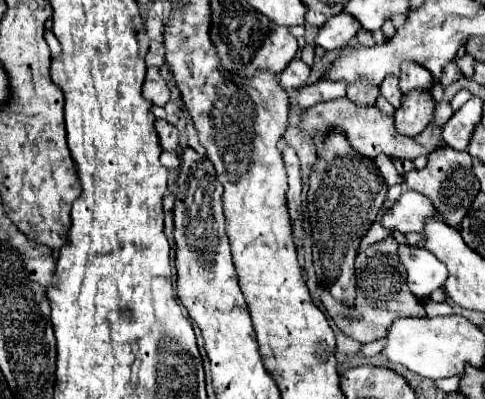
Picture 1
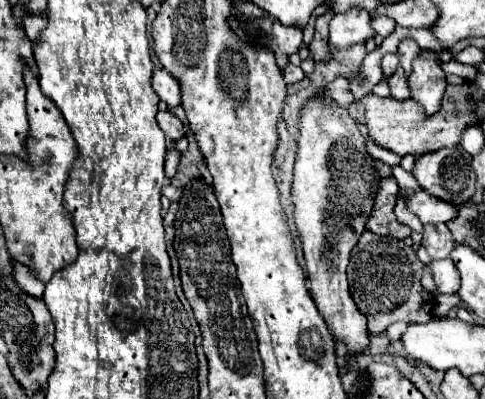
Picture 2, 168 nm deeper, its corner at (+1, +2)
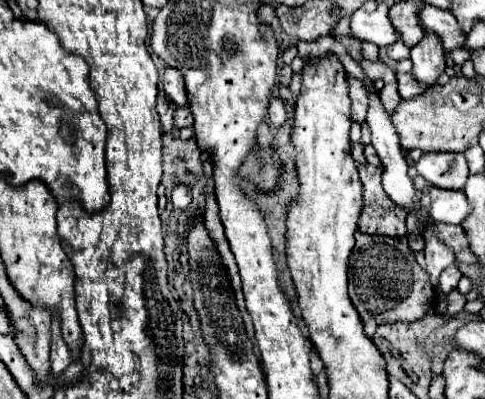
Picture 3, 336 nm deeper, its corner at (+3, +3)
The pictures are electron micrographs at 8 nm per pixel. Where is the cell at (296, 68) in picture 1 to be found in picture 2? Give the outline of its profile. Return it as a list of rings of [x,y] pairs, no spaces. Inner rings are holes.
[[[287,64],[283,76],[285,76],[285,82],[287,82],[287,84],[295,84],[295,82],[301,82],[301,80],[305,78],[301,66],[295,66],[295,64]]]

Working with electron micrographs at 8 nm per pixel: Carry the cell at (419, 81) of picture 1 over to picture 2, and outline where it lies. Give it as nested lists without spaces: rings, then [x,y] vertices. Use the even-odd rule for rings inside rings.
[[[403,40],[403,42],[399,44],[397,52],[399,52],[401,66],[403,66],[405,74],[407,74],[407,76],[411,76],[411,72],[413,72],[413,60],[421,54],[421,48],[417,46],[417,42],[415,42],[415,40]]]

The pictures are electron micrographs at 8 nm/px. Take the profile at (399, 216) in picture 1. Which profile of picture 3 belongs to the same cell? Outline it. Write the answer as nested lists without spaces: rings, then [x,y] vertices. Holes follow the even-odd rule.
[[[433,187],[429,195],[433,199],[429,215],[435,223],[461,223],[465,215],[469,215],[469,201],[463,191],[441,191],[439,187]]]

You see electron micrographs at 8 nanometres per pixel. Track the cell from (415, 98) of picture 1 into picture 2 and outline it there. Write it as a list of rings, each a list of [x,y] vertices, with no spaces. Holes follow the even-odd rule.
[[[421,52],[413,64],[413,74],[409,78],[411,100],[419,102],[427,116],[441,108],[441,98],[445,92],[445,72],[433,52]]]

